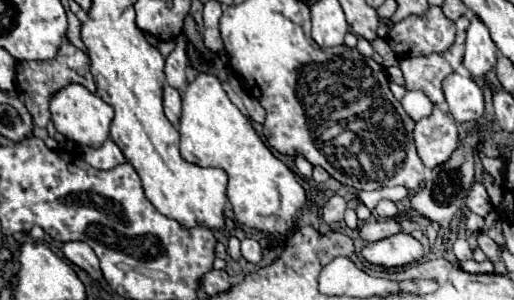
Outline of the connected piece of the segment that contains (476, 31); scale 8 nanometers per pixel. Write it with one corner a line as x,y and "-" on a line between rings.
471,16
471,24
467,28
465,42
465,58
463,64
471,72
473,78
483,78
497,62
497,46
489,36
487,26
479,20
479,16

